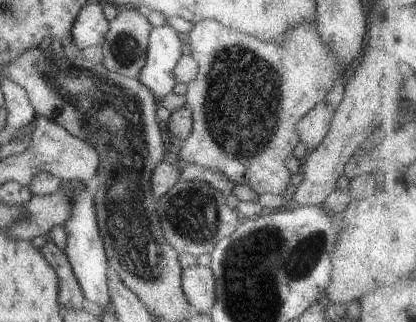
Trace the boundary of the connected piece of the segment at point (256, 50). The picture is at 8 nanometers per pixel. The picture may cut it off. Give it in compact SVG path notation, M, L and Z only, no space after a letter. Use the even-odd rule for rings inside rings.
M204 20L195 23L192 26L190 33L188 33L190 39L191 56L196 60L197 72L194 79L187 83L185 92L184 106L191 109L191 130L189 134L180 141L180 147L178 151L178 157L182 159L186 164L194 164L204 169L220 172L228 177L234 185L244 185L254 190L258 195L263 193L272 193L272 195L284 195L291 188L290 173L286 169L284 161L291 155L292 149L296 147L299 142L298 134L296 133L296 122L306 113L308 113L318 103L332 87L333 81L340 76L344 76L349 71L348 66L344 66L334 55L334 52L327 48L320 39L319 33L316 27L312 27L309 24L297 24L292 28L289 28L285 32L285 38L278 44L275 42L263 42L259 39L254 39L254 36L247 36L246 34L237 32L236 30L230 30L227 27L222 26L214 20Z

